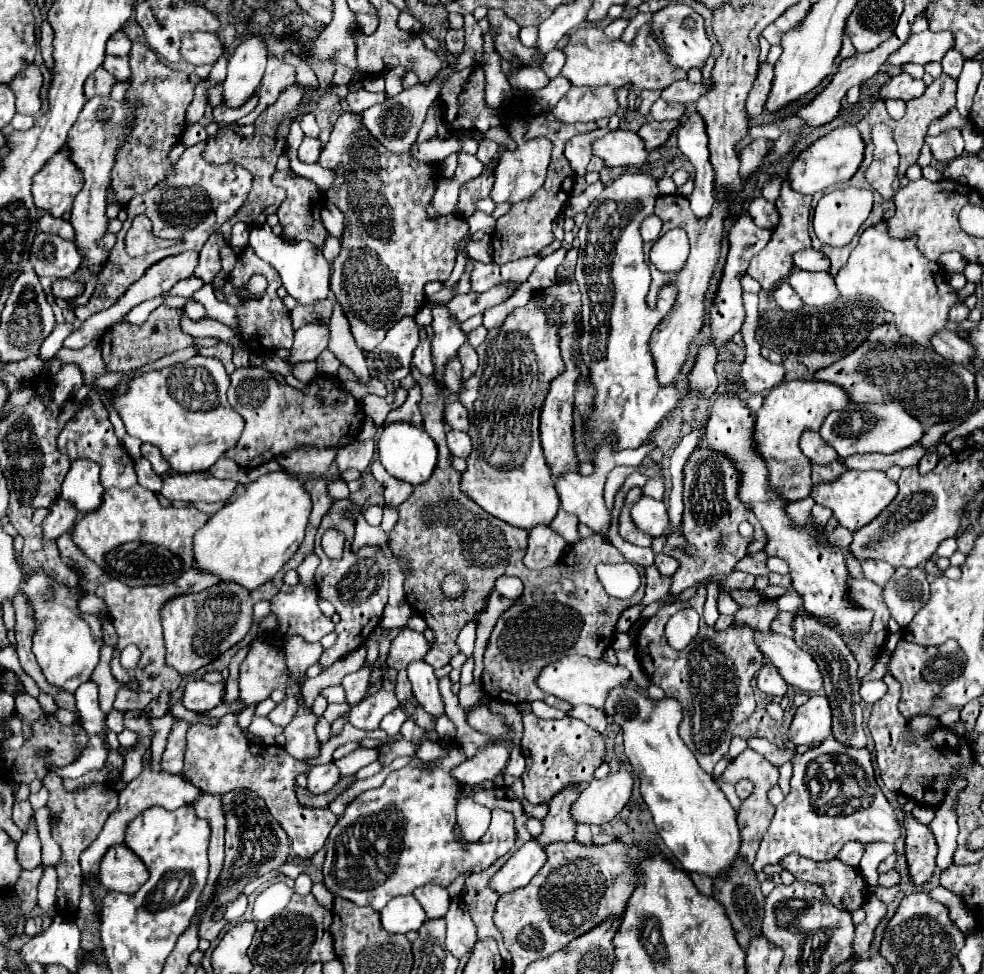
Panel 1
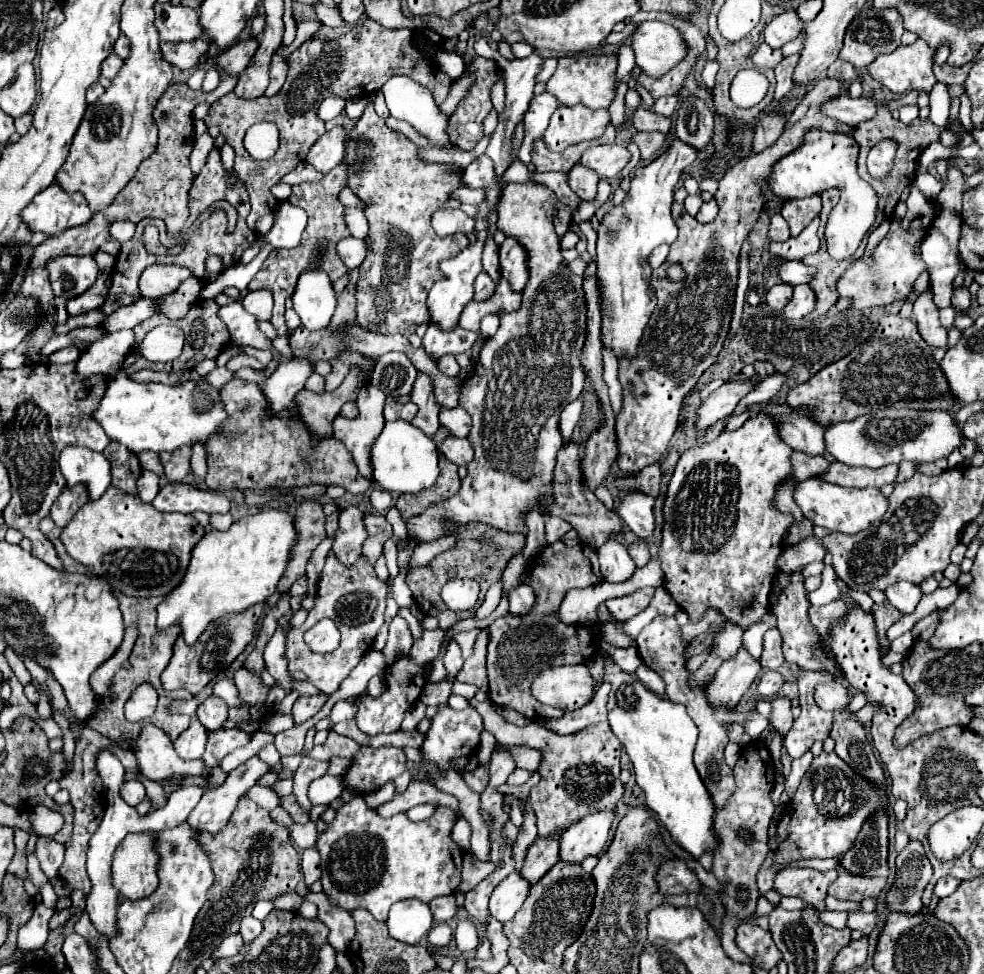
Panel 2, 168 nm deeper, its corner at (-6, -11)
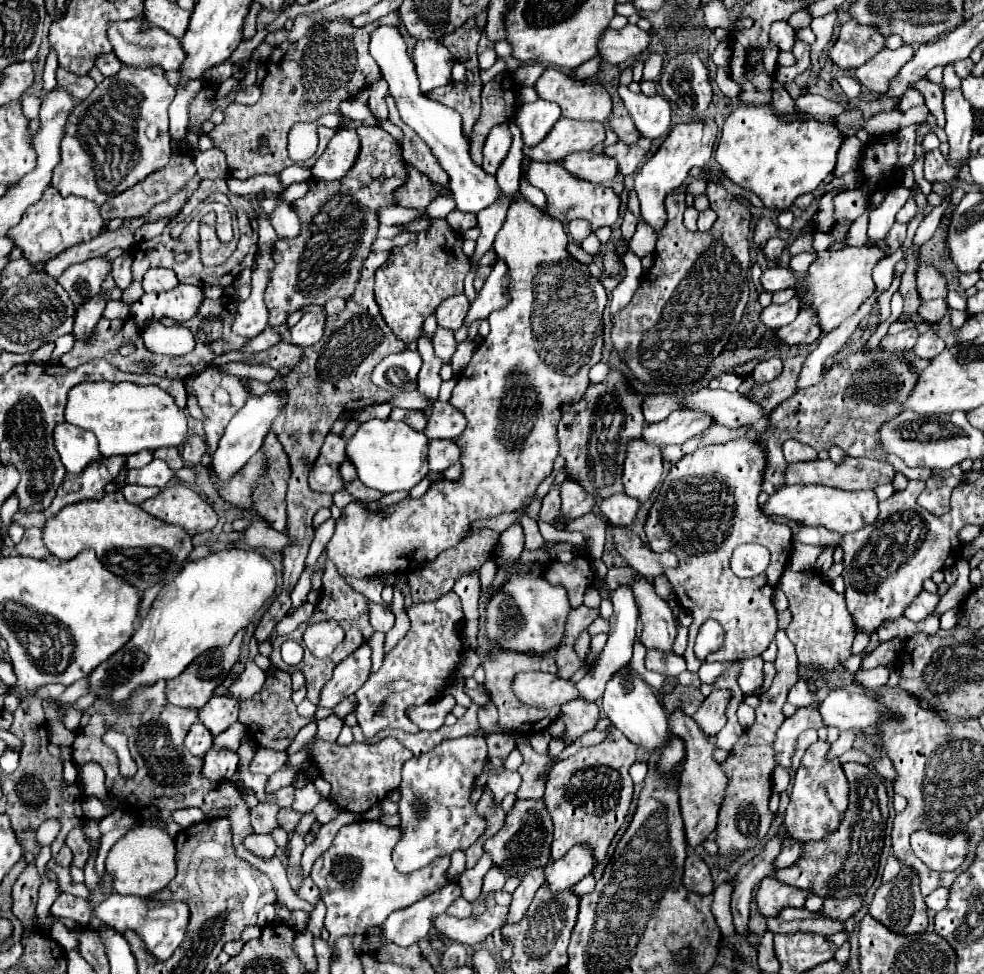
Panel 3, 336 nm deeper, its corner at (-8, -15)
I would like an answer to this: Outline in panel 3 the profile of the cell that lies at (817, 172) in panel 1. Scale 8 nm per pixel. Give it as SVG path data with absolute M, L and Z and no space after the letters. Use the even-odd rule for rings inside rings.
M770 105L738 107L722 127L716 161L740 187L756 193L768 209L788 209L798 195L814 191L834 173L844 135L836 125L824 121L782 121Z

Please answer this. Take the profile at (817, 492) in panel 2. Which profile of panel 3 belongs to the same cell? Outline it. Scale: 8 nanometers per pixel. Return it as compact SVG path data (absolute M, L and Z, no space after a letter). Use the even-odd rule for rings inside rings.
M786 485L768 497L764 511L768 515L782 515L792 521L802 521L812 527L826 527L840 535L854 533L860 527L874 523L878 517L878 497L874 491L842 491L822 485Z

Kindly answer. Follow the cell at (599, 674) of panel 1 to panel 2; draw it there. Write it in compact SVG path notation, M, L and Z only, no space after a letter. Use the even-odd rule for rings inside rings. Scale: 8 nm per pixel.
M584 665L552 667L536 675L532 681L532 695L544 705L574 711L590 701L592 687L594 681Z

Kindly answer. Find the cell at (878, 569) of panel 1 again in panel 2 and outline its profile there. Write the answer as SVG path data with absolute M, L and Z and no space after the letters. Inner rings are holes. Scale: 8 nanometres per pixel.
M908 581L896 583L896 585L888 587L888 591L884 591L884 593L886 593L890 605L896 607L898 611L906 613L906 615L916 609L916 605L918 605L918 601L920 601L920 597L922 597L920 587L908 583Z

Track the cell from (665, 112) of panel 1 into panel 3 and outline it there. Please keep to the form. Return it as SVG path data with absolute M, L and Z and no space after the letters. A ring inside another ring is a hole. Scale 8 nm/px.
M626 115L626 117L612 117L612 129L616 131L618 139L624 141L624 143L636 143L640 139L640 135L638 135L630 115Z

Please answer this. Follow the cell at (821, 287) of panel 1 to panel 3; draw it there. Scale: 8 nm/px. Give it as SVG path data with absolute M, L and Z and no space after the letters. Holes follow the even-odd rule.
M796 291L794 299L790 299L790 303L784 303L784 305L770 305L766 309L762 309L762 323L766 323L768 327L772 329L778 329L782 325L788 325L792 323L800 313L800 291Z

